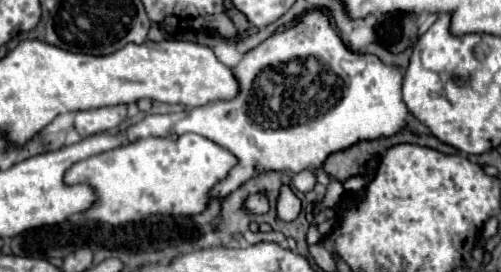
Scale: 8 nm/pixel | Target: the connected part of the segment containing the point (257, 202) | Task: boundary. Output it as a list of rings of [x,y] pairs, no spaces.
[[[262,194],[250,196],[250,198],[246,200],[246,208],[248,208],[250,212],[254,212],[254,214],[264,214],[264,212],[268,212],[268,200],[266,200],[266,196],[262,196]]]

